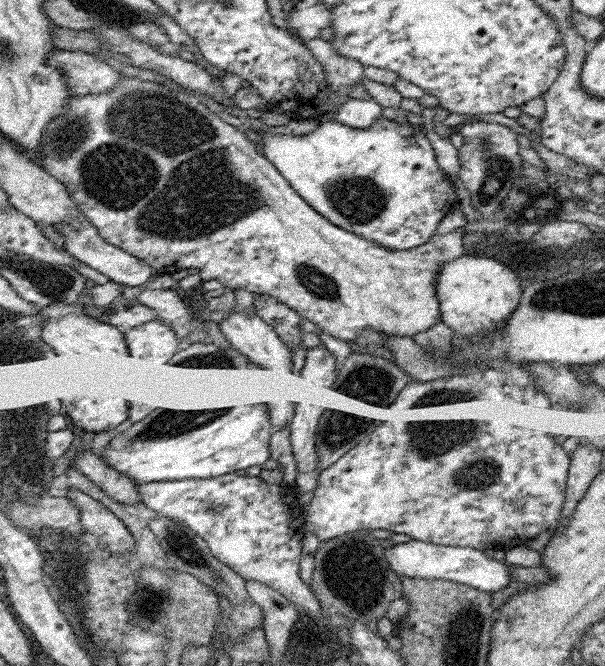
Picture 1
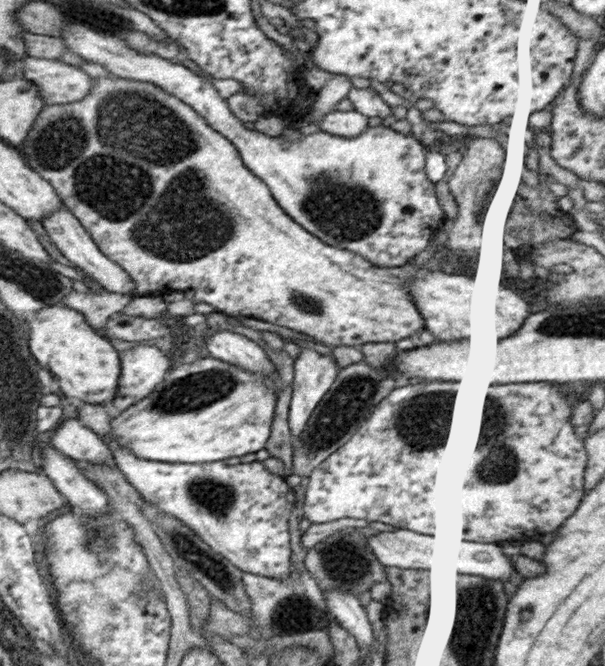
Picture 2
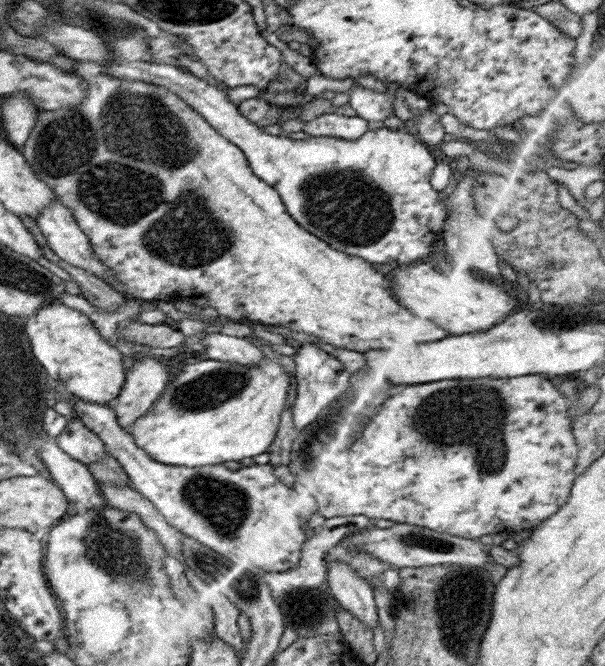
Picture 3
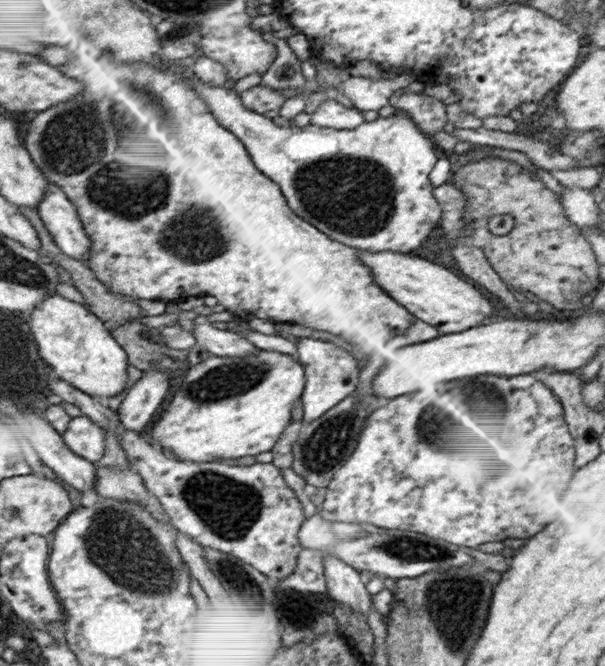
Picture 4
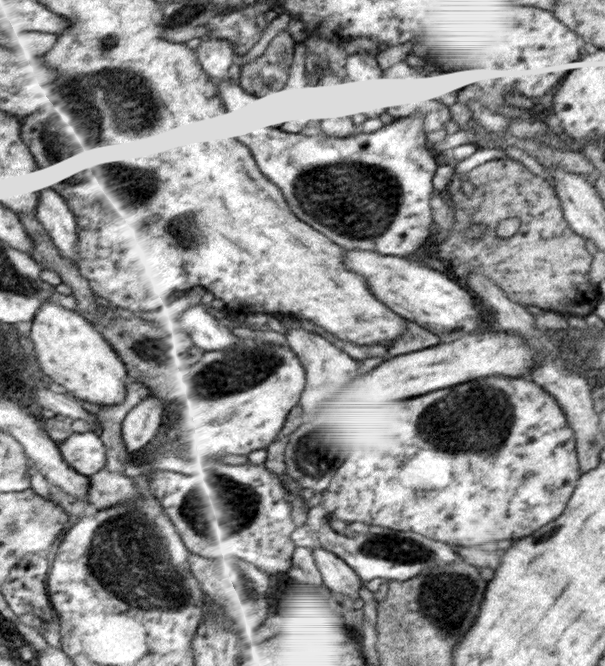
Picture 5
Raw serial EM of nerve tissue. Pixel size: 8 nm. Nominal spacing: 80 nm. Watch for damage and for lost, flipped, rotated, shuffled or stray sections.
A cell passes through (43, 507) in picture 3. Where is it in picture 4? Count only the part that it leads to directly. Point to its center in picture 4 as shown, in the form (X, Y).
(29, 504)

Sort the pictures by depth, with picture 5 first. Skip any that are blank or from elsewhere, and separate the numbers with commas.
5, 4, 3, 2, 1

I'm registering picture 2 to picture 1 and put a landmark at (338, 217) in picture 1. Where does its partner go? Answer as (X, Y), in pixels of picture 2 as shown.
(326, 234)

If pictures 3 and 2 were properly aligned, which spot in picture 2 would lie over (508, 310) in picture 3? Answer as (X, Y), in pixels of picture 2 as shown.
(517, 316)

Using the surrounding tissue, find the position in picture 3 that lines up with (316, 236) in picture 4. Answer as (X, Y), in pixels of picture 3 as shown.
(316, 243)

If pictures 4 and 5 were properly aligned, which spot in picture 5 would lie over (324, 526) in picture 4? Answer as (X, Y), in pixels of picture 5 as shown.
(321, 526)

